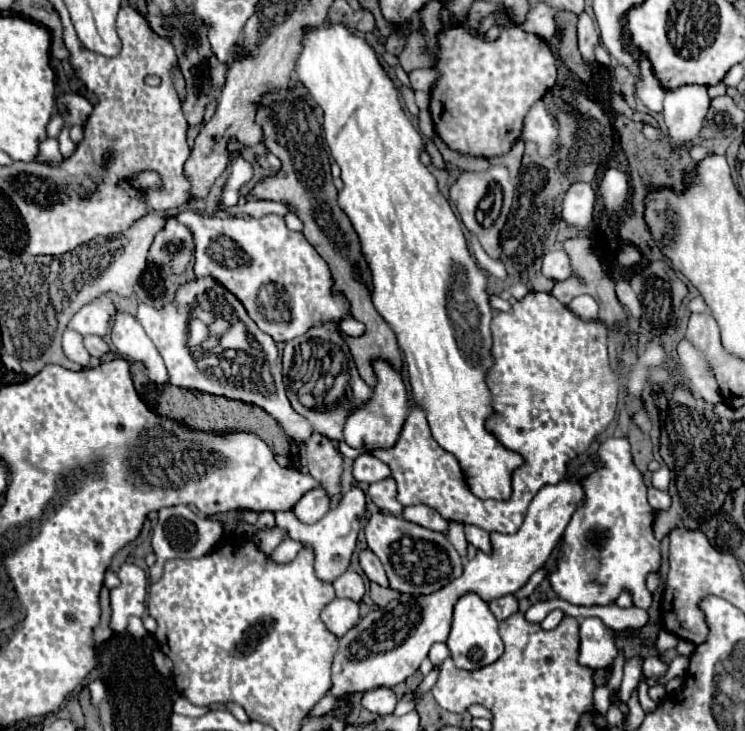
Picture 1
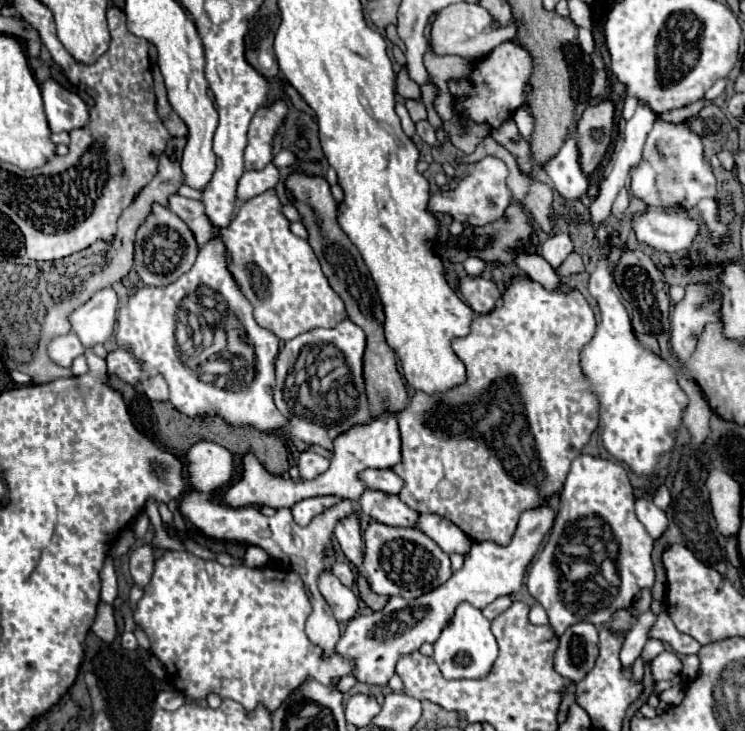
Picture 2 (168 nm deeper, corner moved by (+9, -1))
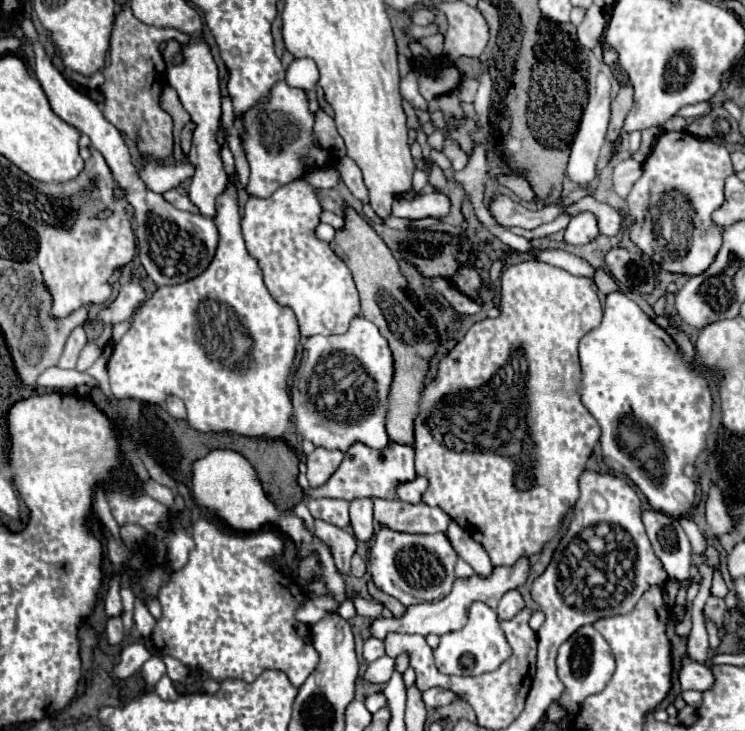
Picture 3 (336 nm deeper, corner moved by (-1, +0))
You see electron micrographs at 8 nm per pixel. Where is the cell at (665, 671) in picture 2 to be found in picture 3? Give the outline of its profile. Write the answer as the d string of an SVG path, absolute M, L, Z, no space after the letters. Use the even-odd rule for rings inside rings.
M684 656L682 662L680 662L678 680L680 680L682 690L700 690L700 692L704 692L714 684L712 670L706 664L700 664L690 656Z

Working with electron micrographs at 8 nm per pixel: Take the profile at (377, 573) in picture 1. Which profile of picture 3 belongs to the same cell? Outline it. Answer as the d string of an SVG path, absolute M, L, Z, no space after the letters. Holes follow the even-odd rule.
M358 498L350 502L350 526L356 540L370 542L374 536L374 518L372 518L372 500Z

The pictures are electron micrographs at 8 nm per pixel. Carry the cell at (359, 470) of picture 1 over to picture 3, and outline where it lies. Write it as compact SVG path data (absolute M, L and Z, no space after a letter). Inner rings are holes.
M416 476L412 482L400 482L400 486L396 486L396 496L406 502L420 502L420 496L426 490L426 486L428 486L428 480L422 476Z

